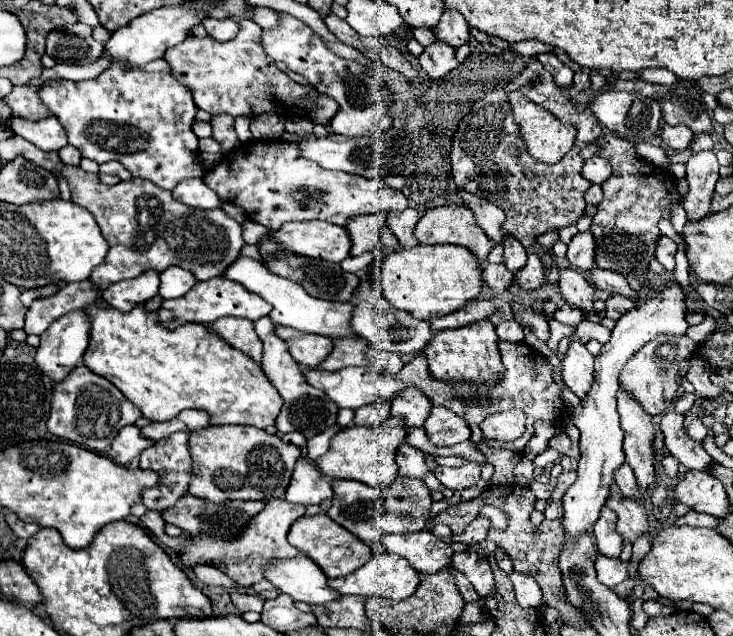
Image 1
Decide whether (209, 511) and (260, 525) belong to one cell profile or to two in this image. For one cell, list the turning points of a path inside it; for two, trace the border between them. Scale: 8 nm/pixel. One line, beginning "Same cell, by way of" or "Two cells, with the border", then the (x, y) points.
Two cells, with the border (198, 537), (207, 535), (219, 537), (226, 541), (240, 538), (240, 535), (244, 534), (247, 526), (251, 523), (251, 520), (265, 509), (268, 501)

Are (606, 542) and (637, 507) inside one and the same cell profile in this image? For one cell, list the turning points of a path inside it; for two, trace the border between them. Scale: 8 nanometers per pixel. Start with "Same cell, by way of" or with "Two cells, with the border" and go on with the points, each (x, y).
Two cells, with the border (606, 505), (618, 517), (617, 530), (624, 541)

